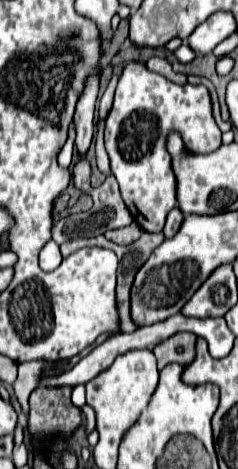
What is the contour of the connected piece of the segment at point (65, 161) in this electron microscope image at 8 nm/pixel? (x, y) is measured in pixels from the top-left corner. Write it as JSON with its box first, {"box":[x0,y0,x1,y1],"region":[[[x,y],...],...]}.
{"box":[58,124,75,168],"region":[[[71,124],[71,130],[69,130],[69,140],[67,144],[63,146],[61,154],[58,155],[58,163],[61,168],[69,168],[71,166],[71,152],[73,152],[73,140],[75,140],[75,130],[73,130],[73,124]]]}

